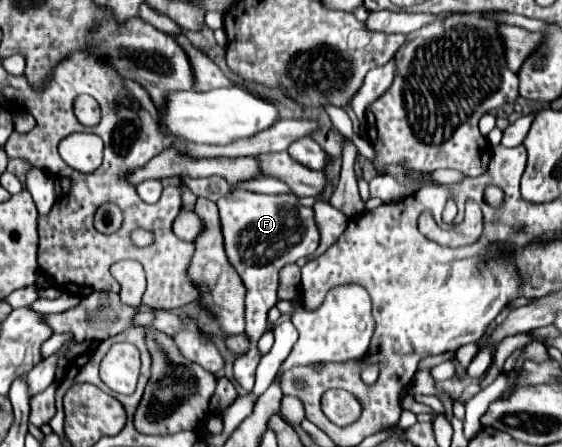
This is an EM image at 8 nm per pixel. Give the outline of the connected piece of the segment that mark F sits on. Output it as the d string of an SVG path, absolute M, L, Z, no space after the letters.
M231 191L217 201L221 213L221 231L225 241L225 253L229 263L239 273L245 289L245 333L251 339L247 355L235 359L233 377L241 387L241 393L251 393L255 383L255 369L261 359L257 351L257 339L265 333L267 311L279 301L277 299L277 275L283 265L297 263L299 259L311 257L319 247L319 229L311 207L303 207L295 193L289 195L259 195L251 191Z

